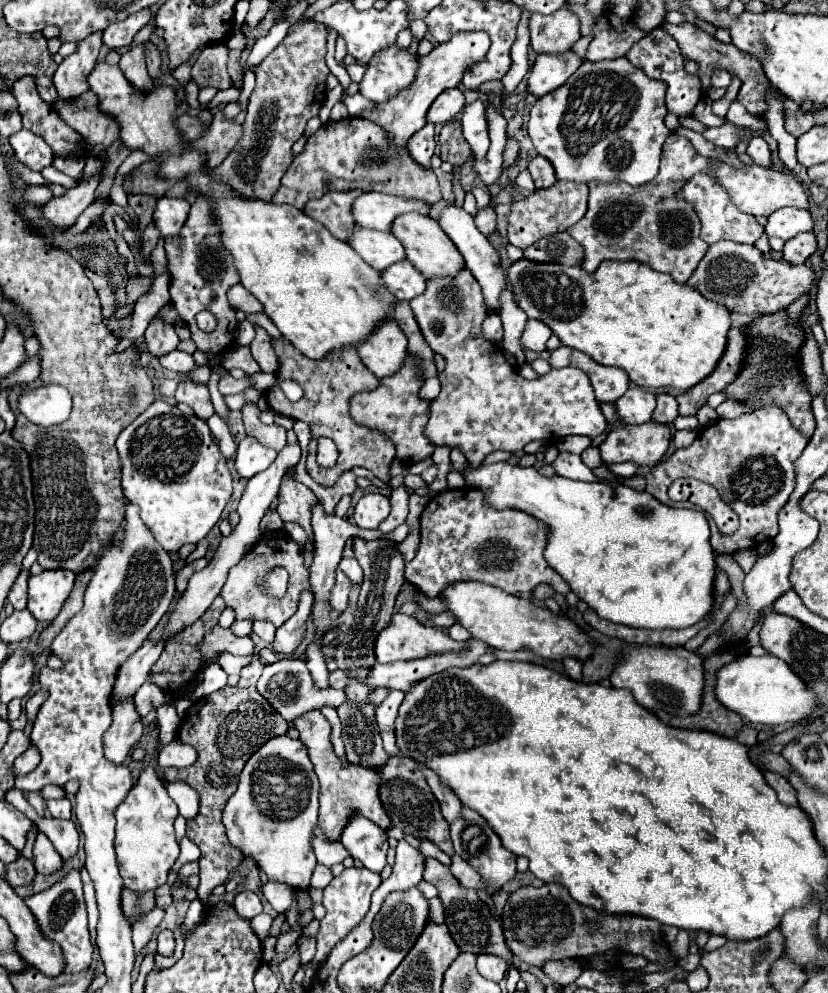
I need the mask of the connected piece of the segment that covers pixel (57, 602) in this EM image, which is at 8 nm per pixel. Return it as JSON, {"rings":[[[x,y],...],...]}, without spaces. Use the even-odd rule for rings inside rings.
{"rings":[[[45,570],[29,578],[27,610],[35,620],[49,624],[61,612],[61,604],[71,594],[75,574],[71,570]]]}

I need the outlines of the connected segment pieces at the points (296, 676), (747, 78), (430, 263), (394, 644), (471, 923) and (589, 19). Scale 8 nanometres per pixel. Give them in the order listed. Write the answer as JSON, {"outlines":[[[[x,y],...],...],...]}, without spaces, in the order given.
{"outlines":[[[[279,660],[275,664],[267,664],[259,682],[257,682],[257,692],[271,702],[271,706],[275,708],[275,712],[279,712],[287,722],[297,720],[299,716],[303,716],[305,712],[311,710],[321,710],[323,706],[331,706],[337,708],[341,706],[347,696],[343,690],[333,690],[333,688],[315,688],[315,682],[311,680],[311,672],[307,672],[305,662],[301,660]]],[[[663,22],[661,28],[665,28],[665,32],[677,40],[677,44],[679,44],[685,58],[699,64],[699,77],[705,92],[711,88],[713,70],[715,68],[725,68],[727,72],[733,72],[733,74],[737,74],[741,78],[743,86],[739,90],[739,102],[747,108],[747,112],[753,114],[753,116],[759,116],[759,118],[765,114],[765,110],[767,110],[765,92],[769,88],[769,82],[767,82],[767,76],[765,76],[759,60],[755,60],[755,56],[747,56],[747,52],[735,48],[733,44],[723,44],[723,42],[715,40],[713,36],[709,36],[707,32],[703,32],[701,28],[697,28],[695,24],[689,24],[689,22],[683,22],[683,24],[677,24],[677,26],[669,24],[669,22]]],[[[417,212],[403,214],[393,222],[393,234],[405,246],[407,260],[411,264],[415,264],[415,268],[425,278],[431,278],[431,276],[457,276],[459,270],[465,268],[465,260],[463,260],[461,252],[455,248],[453,240],[449,240],[449,236],[439,228],[439,224],[429,216],[423,216],[423,214],[417,214]]],[[[397,612],[397,614],[393,614],[391,624],[379,634],[377,644],[375,644],[375,654],[377,654],[377,662],[387,664],[387,662],[395,662],[395,660],[415,660],[415,658],[443,654],[443,652],[461,652],[463,648],[467,648],[465,642],[451,640],[441,628],[429,626],[429,624],[419,624],[415,618],[409,618],[401,612]]],[[[433,858],[425,860],[425,874],[423,874],[423,878],[437,888],[439,898],[441,898],[443,908],[445,908],[445,926],[449,928],[449,932],[451,932],[451,936],[453,936],[453,940],[455,940],[455,944],[459,946],[461,952],[471,952],[475,956],[477,954],[495,954],[495,956],[503,958],[505,962],[509,962],[511,968],[517,968],[521,976],[525,974],[525,970],[521,970],[513,962],[513,954],[509,952],[509,948],[505,948],[507,944],[505,944],[499,920],[495,920],[495,916],[491,914],[489,906],[479,900],[479,896],[477,896],[475,890],[463,888],[455,880],[455,876],[451,874],[451,870],[447,866],[443,866],[439,860],[433,860]]],[[[567,4],[567,8],[581,18],[581,30],[591,32],[593,36],[585,56],[589,62],[623,58],[629,52],[631,44],[645,36],[635,26],[633,16],[617,18],[611,10],[605,10],[601,16],[591,16],[585,4]]]]}

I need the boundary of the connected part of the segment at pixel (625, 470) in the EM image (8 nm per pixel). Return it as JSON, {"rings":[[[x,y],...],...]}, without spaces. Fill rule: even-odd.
{"rings":[[[633,462],[611,464],[609,470],[611,470],[611,474],[613,474],[615,478],[631,478],[631,476],[637,472],[637,464],[633,464]]]}

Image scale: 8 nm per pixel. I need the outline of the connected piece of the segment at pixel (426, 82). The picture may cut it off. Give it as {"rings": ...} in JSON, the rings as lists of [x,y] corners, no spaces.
{"rings":[[[457,32],[449,42],[439,44],[437,48],[433,48],[433,52],[429,56],[419,58],[419,68],[415,74],[415,82],[411,82],[407,88],[403,88],[403,92],[399,92],[397,96],[393,96],[391,100],[383,102],[383,104],[375,104],[371,110],[361,112],[359,118],[371,120],[375,124],[379,124],[387,134],[389,140],[397,146],[397,148],[405,148],[407,140],[425,124],[425,116],[429,106],[433,104],[433,100],[447,88],[455,88],[465,70],[473,64],[485,58],[487,50],[489,50],[489,36],[487,32]]]}

